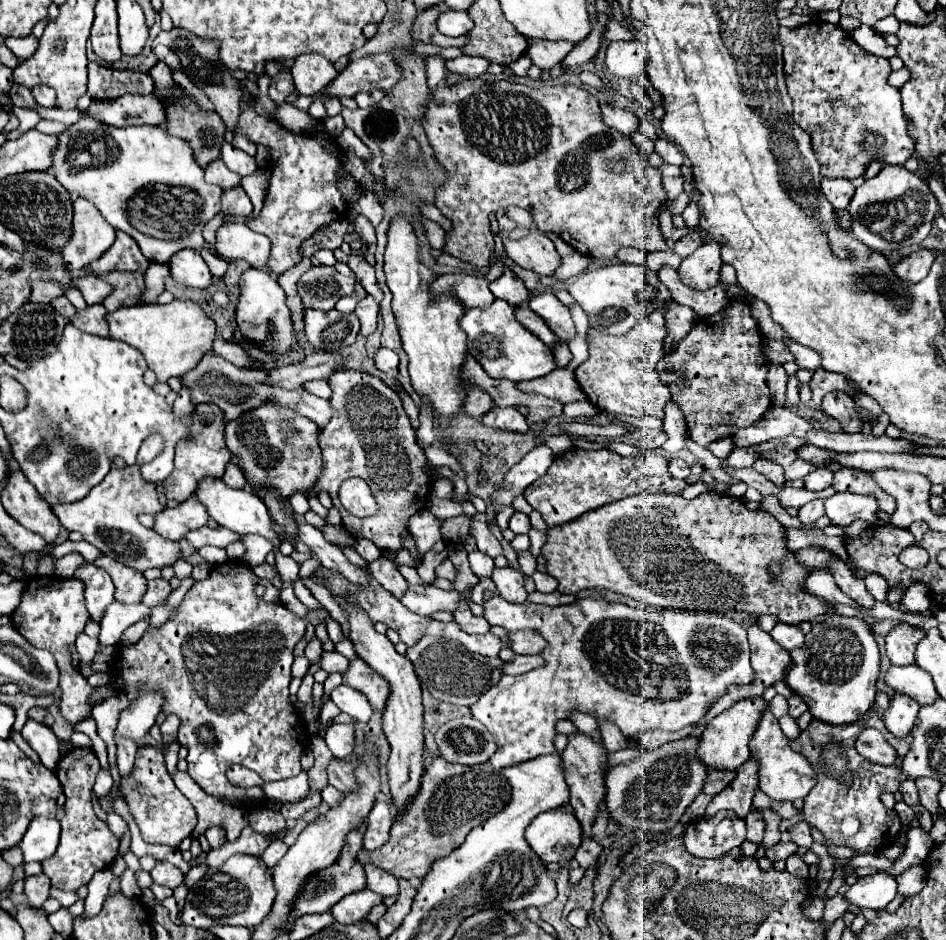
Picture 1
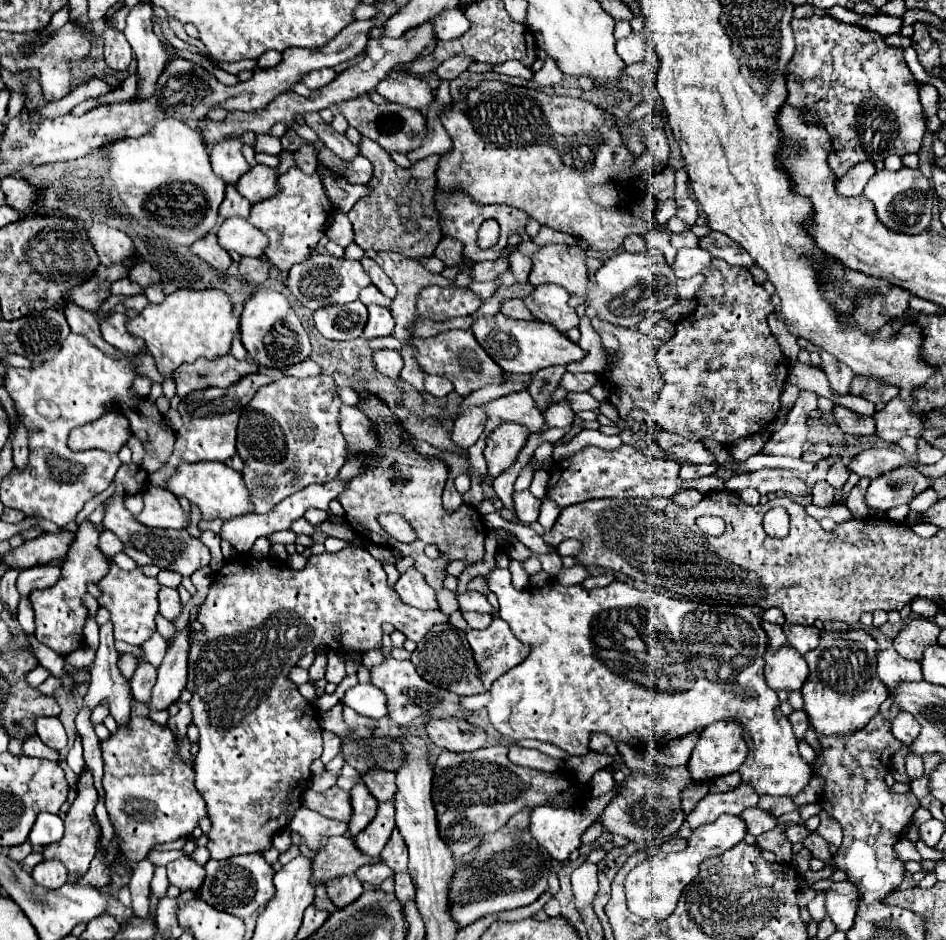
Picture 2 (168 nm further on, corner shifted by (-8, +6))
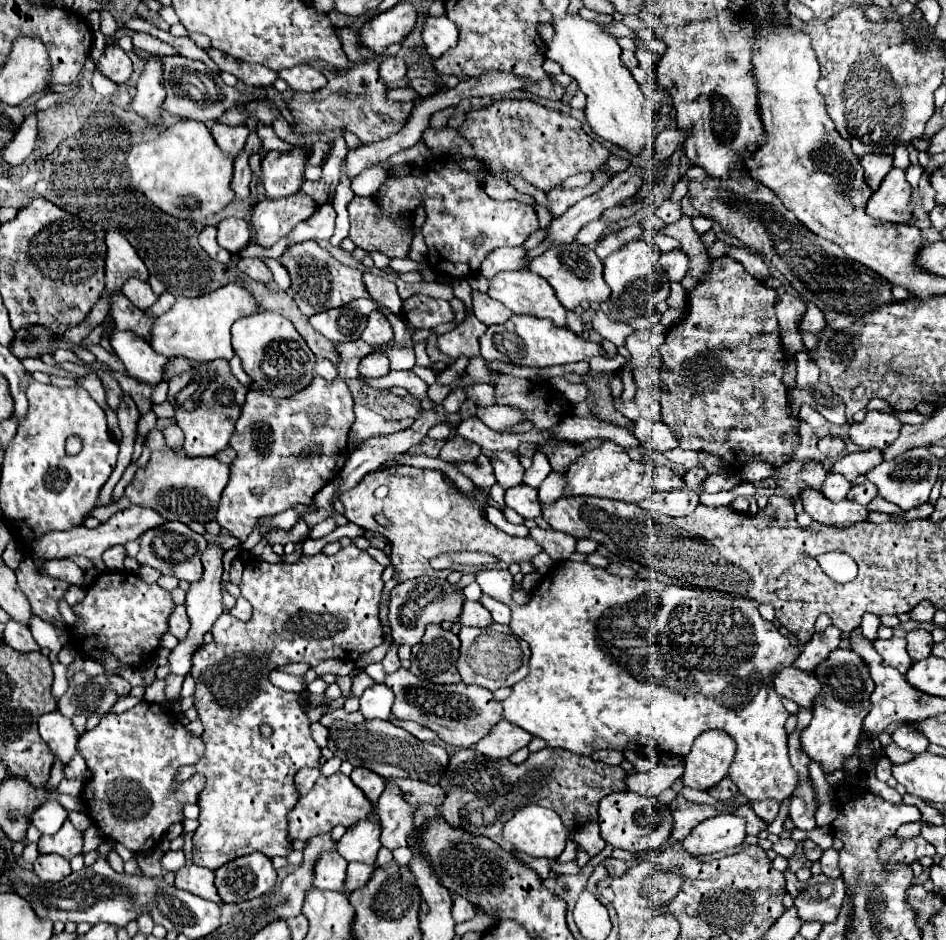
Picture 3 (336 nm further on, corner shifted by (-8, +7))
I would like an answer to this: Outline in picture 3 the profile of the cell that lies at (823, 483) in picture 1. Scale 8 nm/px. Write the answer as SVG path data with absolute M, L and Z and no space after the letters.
M830 473L830 475L826 477L826 481L822 483L822 487L820 487L820 493L822 493L826 499L830 499L832 503L838 503L838 501L842 501L842 499L846 497L846 493L848 493L850 487L852 487L852 485L850 485L848 481L844 481L844 477Z

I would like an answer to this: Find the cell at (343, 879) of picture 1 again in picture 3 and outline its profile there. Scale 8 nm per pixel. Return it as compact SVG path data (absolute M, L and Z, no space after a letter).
M356 767L350 775L350 779L354 781L354 785L358 785L366 797L376 803L376 797L380 797L380 793L384 791L384 779L378 777L376 773L372 773L370 769L364 769L364 767Z

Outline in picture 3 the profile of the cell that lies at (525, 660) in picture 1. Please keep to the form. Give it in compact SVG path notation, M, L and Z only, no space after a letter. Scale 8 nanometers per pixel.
M494 623L492 627L484 627L484 629L462 627L458 637L462 645L460 645L460 657L456 667L464 683L480 685L490 691L496 691L500 687L512 687L514 683L518 683L528 675L528 659L530 659L528 643L516 639L508 625Z

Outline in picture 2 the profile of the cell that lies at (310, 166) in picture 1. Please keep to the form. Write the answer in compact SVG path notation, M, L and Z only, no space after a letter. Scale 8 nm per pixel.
M318 162L314 174L304 174L298 166L292 166L292 170L288 170L278 178L280 192L252 206L252 214L248 222L268 234L270 244L266 256L280 270L290 270L294 264L304 262L304 258L308 258L308 254L314 250L318 240L324 236L326 218L334 212L334 206L328 200L326 190L322 188L324 172L326 166L322 162Z

